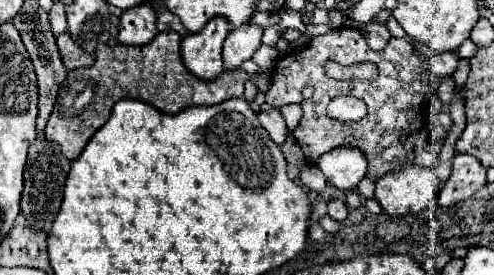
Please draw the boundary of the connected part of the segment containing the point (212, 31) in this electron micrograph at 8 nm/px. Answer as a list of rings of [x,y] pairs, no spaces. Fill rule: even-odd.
[[[213,18],[199,34],[189,34],[181,42],[181,58],[197,78],[215,78],[223,72],[221,46],[229,34],[229,22]]]

